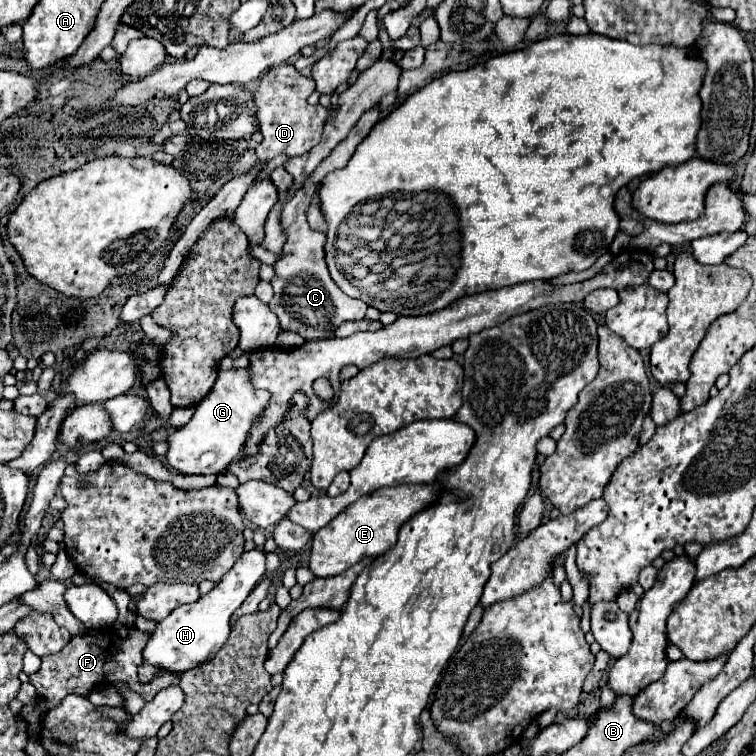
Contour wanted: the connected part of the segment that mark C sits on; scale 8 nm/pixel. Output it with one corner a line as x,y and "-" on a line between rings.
375,108
365,112
365,116
361,116
361,120
355,124
355,128
349,132
349,136
345,140
341,140
341,144
337,144
337,148
333,148
329,158
325,158
317,166
317,172
313,172
313,176
309,176
309,180
303,182
303,186
295,192
295,196
283,208
283,224
285,224
285,232
287,232
287,242
283,246
281,260
277,260
277,264
275,264
275,278
271,280
275,296
269,302
269,308
277,314
283,330
297,332
305,340
329,338
329,336
333,336
335,328
341,322
365,318
367,304
361,302
359,298
349,298
333,282
329,268
327,268
327,262
325,262
327,236
309,226
307,208
311,206
311,200
315,198
321,180
329,172
347,166
347,162
355,154
355,148
367,138
369,130
377,124
377,120
379,120
379,112

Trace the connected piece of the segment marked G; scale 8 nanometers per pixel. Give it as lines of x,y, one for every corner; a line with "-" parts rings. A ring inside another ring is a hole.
229,368
221,370
209,396
195,406
193,418
177,428
167,444
167,464
181,474
221,474
231,460
235,460
251,434
253,424
257,424
271,404
271,394
265,390
255,390
249,382
251,368

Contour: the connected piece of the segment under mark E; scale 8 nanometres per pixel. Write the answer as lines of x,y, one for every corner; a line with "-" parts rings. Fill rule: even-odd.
401,484
393,488
381,488
369,496
359,498
313,536
309,570
317,578
331,578
343,574
347,568
365,558
375,558
383,554
397,542
397,532
401,524
435,498
435,484

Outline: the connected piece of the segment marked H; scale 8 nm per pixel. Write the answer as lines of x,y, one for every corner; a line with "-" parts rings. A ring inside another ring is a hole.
251,550
243,552
243,556
235,562
235,566
219,580
219,584
201,596
197,602
177,606
169,618
161,620
149,638
143,650
143,664
139,668
141,682
147,682
155,676
155,670
167,668
173,672
185,672
189,668
197,668
205,660
211,660
229,636
229,618
231,614
245,602
247,594
257,586
261,576
265,574
265,552

